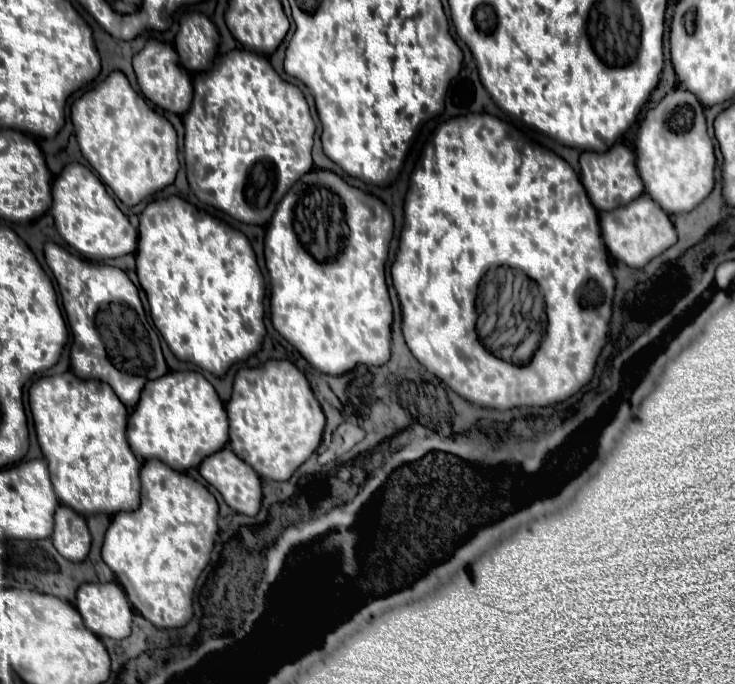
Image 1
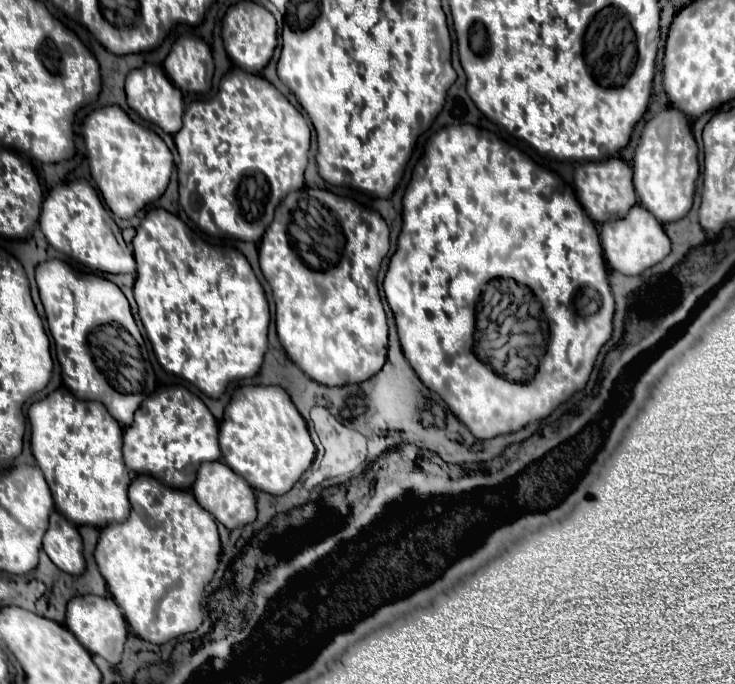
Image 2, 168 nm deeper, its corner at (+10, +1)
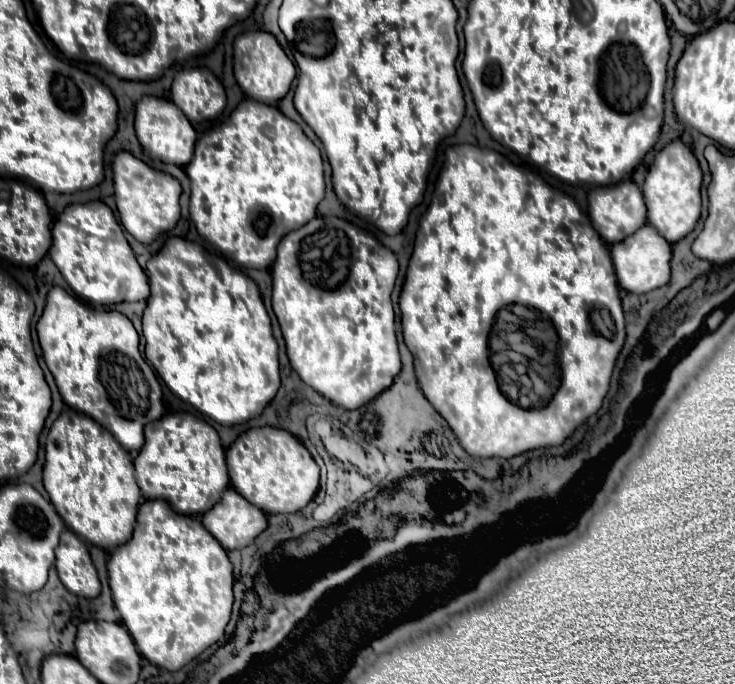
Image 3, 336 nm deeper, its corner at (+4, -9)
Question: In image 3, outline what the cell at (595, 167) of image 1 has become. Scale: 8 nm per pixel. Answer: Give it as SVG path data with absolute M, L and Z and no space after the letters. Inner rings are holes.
M620 182L610 188L594 188L588 194L588 204L590 222L606 244L616 244L646 224L646 204L642 200L642 192L634 182Z

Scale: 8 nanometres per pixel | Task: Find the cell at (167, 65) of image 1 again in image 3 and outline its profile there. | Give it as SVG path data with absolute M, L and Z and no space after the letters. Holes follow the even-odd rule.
M144 96L138 106L136 106L136 136L140 140L142 150L152 158L160 160L164 164L176 164L184 168L190 164L192 154L194 154L194 142L196 142L196 132L188 118L182 114L180 108L176 108L170 100L162 98L152 98Z

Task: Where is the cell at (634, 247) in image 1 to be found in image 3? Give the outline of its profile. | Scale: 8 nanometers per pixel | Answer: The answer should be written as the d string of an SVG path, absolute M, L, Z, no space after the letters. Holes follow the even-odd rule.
M650 224L642 226L634 236L628 236L626 240L610 246L614 270L618 276L620 288L632 294L646 294L660 286L664 286L670 280L670 258L672 258L672 246L658 234L658 230Z

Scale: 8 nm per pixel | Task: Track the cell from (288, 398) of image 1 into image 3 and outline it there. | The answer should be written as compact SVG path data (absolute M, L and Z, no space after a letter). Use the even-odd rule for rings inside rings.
M252 428L228 450L226 462L232 488L266 514L302 510L318 490L318 466L310 452L290 432L280 428Z

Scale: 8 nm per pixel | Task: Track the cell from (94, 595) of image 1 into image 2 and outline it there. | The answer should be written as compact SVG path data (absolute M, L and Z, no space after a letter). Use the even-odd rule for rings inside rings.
M96 594L74 596L68 602L68 612L66 612L64 624L90 654L100 654L112 664L120 662L124 642L126 642L126 636L128 636L128 624L126 624L126 618L122 614L120 606L116 606L116 602L110 596L108 598L96 596Z

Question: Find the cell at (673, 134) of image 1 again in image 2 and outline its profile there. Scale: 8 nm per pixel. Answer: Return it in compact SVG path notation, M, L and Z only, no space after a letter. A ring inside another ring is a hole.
M668 106L646 122L638 146L634 150L632 170L638 202L662 224L680 220L690 212L700 164L698 146L692 136L692 128L686 114L680 114L680 110L676 110L674 106Z

